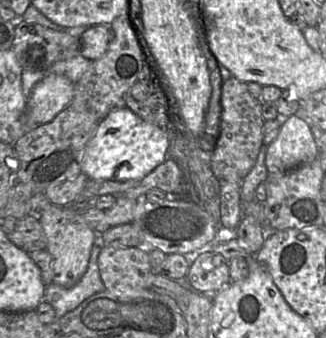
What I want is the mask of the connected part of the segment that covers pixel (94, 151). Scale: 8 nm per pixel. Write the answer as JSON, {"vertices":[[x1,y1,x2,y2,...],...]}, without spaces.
{"vertices":[[127,107,109,112,88,141,81,172,95,180,140,180,168,157,169,135]]}

